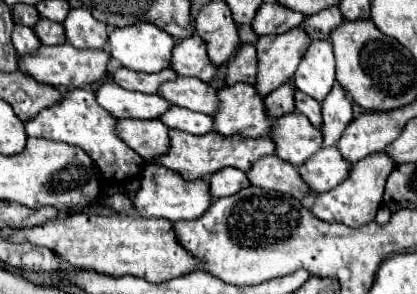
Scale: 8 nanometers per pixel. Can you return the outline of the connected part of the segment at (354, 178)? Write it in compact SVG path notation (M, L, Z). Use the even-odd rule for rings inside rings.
M383 151L373 153L373 155L353 163L349 177L341 185L337 185L337 189L317 193L317 199L315 199L315 205L311 207L311 213L315 217L319 217L321 221L329 221L329 223L337 221L337 223L343 223L349 227L361 227L361 225L373 221L377 209L381 207L383 193L385 193L385 181L389 177L391 169L395 169L395 165L393 165L393 161L389 161L389 157L385 157Z

